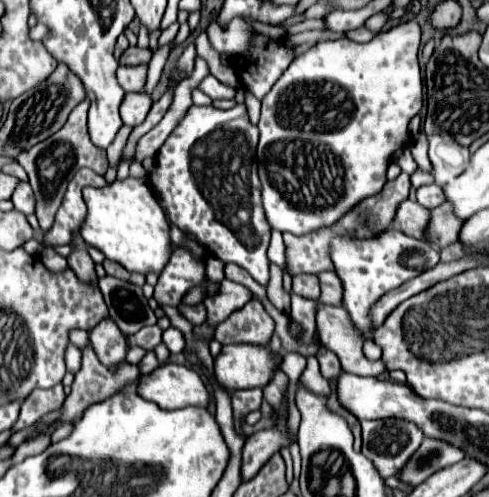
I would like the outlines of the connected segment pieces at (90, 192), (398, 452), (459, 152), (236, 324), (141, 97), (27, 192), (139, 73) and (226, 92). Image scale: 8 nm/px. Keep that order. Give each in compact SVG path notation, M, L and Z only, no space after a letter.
M149 177L115 181L103 189L85 187L83 199L87 203L87 217L81 225L81 237L105 253L107 259L121 263L127 271L161 273L169 261L169 225L151 189Z
M391 419L391 425L385 425L385 421L361 421L361 427L361 453L375 465L383 479L393 477L425 437L415 423L401 419Z
M441 135L429 137L429 161L437 185L459 177L469 165L469 151L455 141L445 141Z
M251 299L245 307L233 311L229 319L215 327L215 339L221 345L229 343L253 343L267 345L273 335L273 319L265 311L259 299Z
M125 93L123 103L119 107L123 123L129 127L143 123L143 119L147 117L147 113L151 109L151 103L153 103L151 95L147 95L147 93Z
M19 183L11 201L13 201L15 209L21 211L21 213L25 213L25 215L35 213L35 197L33 197L33 191L31 191L29 183Z
M119 65L117 79L125 91L143 91L147 81L147 65Z
M205 77L201 83L199 83L199 89L203 93L207 93L211 99L233 99L235 97L235 87L229 87L225 83L221 83L219 79L215 77Z

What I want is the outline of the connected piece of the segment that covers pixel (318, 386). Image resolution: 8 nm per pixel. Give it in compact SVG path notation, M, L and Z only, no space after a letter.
M309 357L309 359L307 359L307 367L305 367L305 371L301 373L297 385L299 385L299 387L305 387L307 391L311 391L311 393L315 393L315 395L321 395L321 397L329 397L329 395L331 395L329 381L323 379L323 375L319 373L319 363L317 363L315 357Z

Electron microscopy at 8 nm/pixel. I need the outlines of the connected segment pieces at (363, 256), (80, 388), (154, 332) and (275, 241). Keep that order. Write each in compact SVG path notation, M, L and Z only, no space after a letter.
M389 229L375 237L373 241L353 241L353 239L335 239L331 245L331 259L335 273L343 281L343 307L349 311L353 323L359 327L365 339L371 337L369 329L369 307L387 291L397 289L405 281L421 275L427 269L433 269L439 263L439 251L435 251L425 241L407 237L397 229Z
M91 345L85 347L85 349L83 349L83 365L81 365L81 371L75 375L73 389L71 389L71 393L69 393L67 399L65 399L65 403L63 403L63 407L61 407L61 415L59 415L57 421L67 423L67 421L73 421L73 419L79 419L89 405L113 397L115 393L119 393L119 391L123 391L127 385L131 385L137 377L139 377L139 367L137 367L137 365L131 365L131 363L125 363L125 361L123 361L123 363L117 367L117 371L109 371L109 369L105 369L105 367L99 363L93 347L91 347Z
M151 325L151 327L143 327L141 331L137 331L135 335L129 337L131 345L139 345L147 351L155 349L161 343L161 327L159 325Z
M271 229L271 245L269 245L267 255L273 263L277 263L279 267L285 267L285 245L283 245L281 233L277 233L275 229Z

